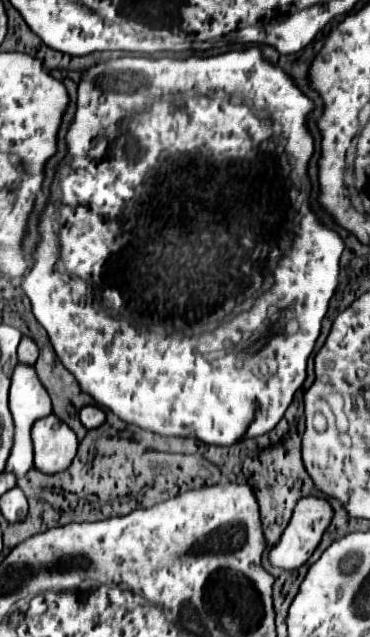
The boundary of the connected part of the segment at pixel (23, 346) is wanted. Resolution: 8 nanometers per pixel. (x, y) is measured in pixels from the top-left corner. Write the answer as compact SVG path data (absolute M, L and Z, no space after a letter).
M23 336L21 338L21 344L19 344L19 362L21 364L27 364L27 366L33 366L37 362L37 358L39 358L37 344L31 338Z

